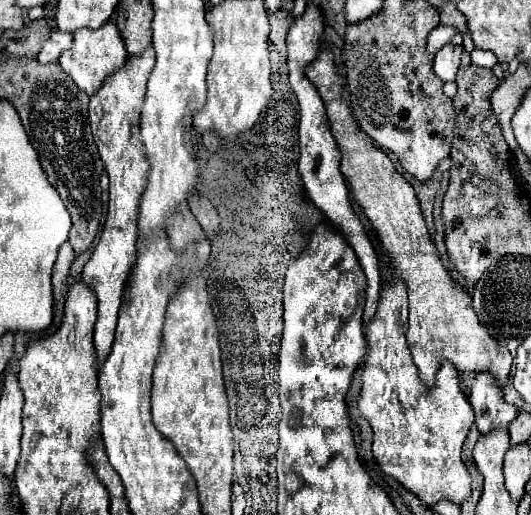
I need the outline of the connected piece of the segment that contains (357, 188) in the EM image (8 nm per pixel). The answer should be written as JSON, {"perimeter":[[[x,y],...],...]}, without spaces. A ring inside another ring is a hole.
{"perimeter":[[[322,50],[318,58],[306,68],[306,76],[316,86],[326,106],[330,130],[342,154],[340,168],[344,178],[348,180],[350,192],[360,204],[366,218],[372,222],[374,232],[382,242],[382,248],[392,258],[394,272],[406,284],[410,310],[410,328],[406,340],[420,370],[422,382],[432,388],[440,364],[444,360],[450,360],[462,374],[490,372],[498,380],[498,386],[504,388],[512,366],[512,356],[508,348],[498,344],[478,322],[472,308],[472,294],[466,288],[454,284],[450,274],[446,272],[426,230],[426,222],[420,212],[414,188],[394,168],[392,160],[380,148],[376,148],[374,142],[356,126],[348,102],[342,96],[342,76],[334,66],[334,56],[328,50]]]}

